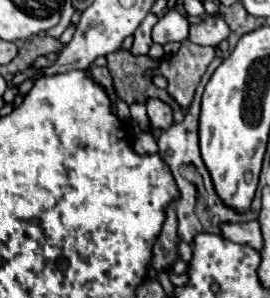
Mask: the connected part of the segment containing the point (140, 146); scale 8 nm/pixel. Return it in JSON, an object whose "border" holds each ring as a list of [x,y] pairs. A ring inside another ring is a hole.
{"border":[[[149,132],[147,134],[137,134],[135,140],[133,140],[133,148],[139,154],[153,154],[153,152],[157,152],[157,142],[155,142],[153,134],[149,134]]]}

